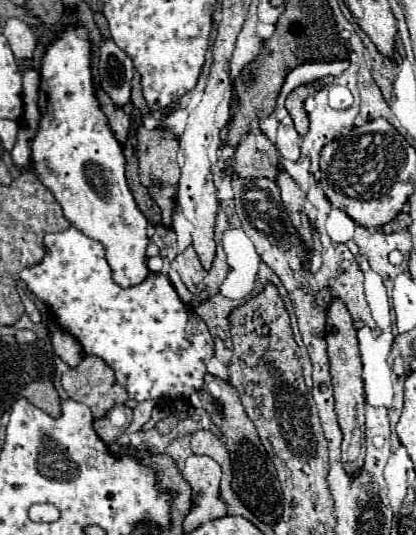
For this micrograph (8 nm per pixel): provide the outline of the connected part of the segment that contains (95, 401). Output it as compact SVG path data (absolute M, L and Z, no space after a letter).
M84 357L76 369L62 377L62 385L70 399L90 407L94 419L104 417L114 405L128 401L126 389L116 385L112 369L98 357Z

